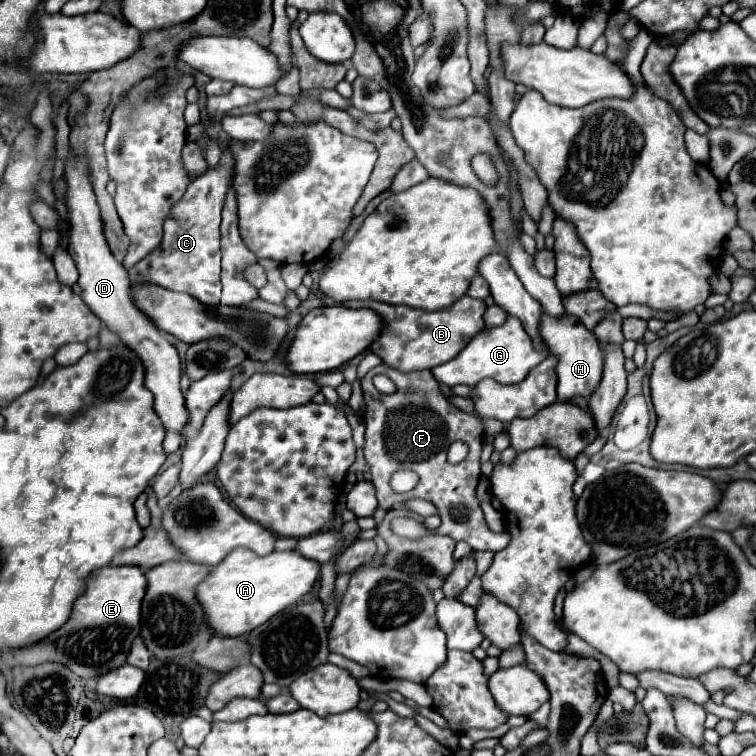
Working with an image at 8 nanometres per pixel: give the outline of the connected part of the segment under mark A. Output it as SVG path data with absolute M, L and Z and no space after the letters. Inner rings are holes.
M235 549L195 587L195 599L199 601L205 613L205 623L213 635L239 637L263 625L285 607L297 603L307 591L311 591L317 575L319 565L311 559L299 557L297 551L259 557L253 551Z

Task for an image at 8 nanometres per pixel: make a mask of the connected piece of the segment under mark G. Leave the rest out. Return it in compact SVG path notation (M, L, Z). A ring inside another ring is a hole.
M507 317L507 321L499 327L485 327L481 333L477 333L465 349L451 361L439 365L433 369L433 377L437 383L443 383L447 387L455 385L469 385L475 387L481 379L493 379L497 383L519 383L525 379L527 371L535 367L543 357L547 355L547 347L543 353L533 349L533 343L529 335L525 333L523 325L515 317Z

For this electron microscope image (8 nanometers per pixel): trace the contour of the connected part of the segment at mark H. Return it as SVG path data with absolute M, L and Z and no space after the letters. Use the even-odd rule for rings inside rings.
M543 315L541 319L541 337L547 343L549 351L559 357L557 363L557 401L571 401L573 397L589 397L599 381L601 381L601 371L603 371L603 351L591 331L587 331L575 317L567 315L563 323L555 323L555 319L547 319Z

